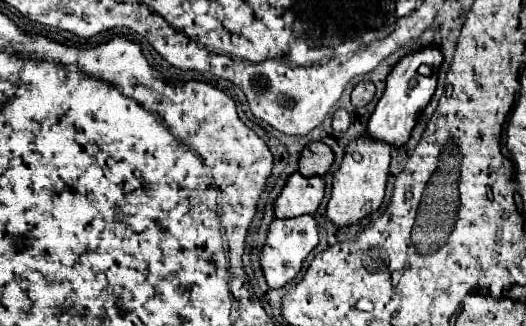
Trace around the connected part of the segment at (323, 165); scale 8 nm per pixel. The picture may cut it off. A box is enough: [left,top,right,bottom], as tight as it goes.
[298,142,334,176]

